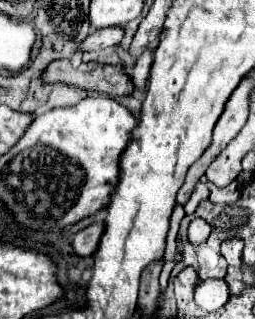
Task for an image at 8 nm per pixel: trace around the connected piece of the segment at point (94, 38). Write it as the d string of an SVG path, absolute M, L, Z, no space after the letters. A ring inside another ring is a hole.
M107 27L107 29L91 31L87 41L83 41L83 51L93 51L93 49L105 49L105 47L119 45L123 35L125 35L123 27Z

